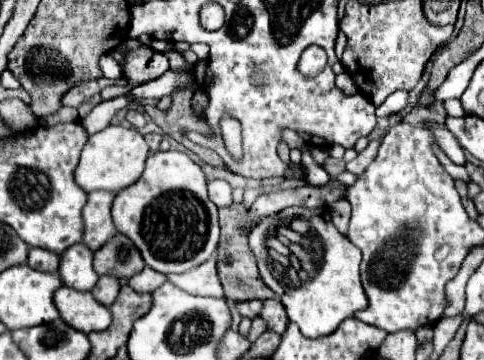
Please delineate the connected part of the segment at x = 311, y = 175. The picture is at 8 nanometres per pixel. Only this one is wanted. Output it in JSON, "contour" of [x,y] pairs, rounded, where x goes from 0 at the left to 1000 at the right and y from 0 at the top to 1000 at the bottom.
{"contour":[[[630,406],[630,422],[626,422],[626,444],[622,450],[630,450],[626,456],[626,483],[630,483],[630,506],[634,511],[647,511],[647,517],[671,517],[684,494],[680,494],[680,483],[671,478],[671,467],[663,467],[663,461],[655,461],[651,450],[647,450],[647,439],[643,439],[643,428],[638,428],[638,406]]]}

